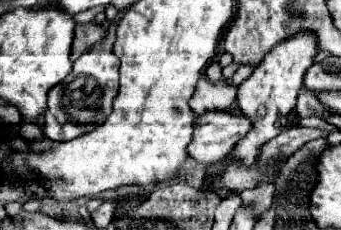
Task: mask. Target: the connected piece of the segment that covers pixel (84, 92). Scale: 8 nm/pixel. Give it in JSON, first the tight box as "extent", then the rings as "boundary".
{"extent":[44,24,118,142],"boundary":[[[110,24],[108,27],[107,38],[102,44],[97,44],[84,52],[72,68],[72,82],[70,74],[56,84],[48,92],[48,108],[44,114],[44,134],[46,138],[54,142],[64,142],[78,138],[96,126],[100,126],[106,116],[112,112],[112,102],[118,94],[118,58],[112,54],[112,45],[116,40],[116,24]]]}

